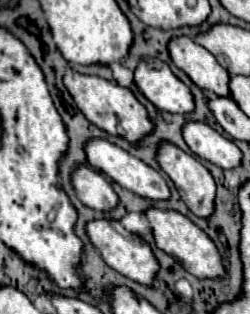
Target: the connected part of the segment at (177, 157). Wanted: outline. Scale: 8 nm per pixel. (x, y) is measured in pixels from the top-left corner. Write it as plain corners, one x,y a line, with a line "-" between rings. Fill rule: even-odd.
162,143
158,151
158,163
166,175
174,181
180,197
196,217
212,217
216,183
210,171
192,155
184,153
172,143

